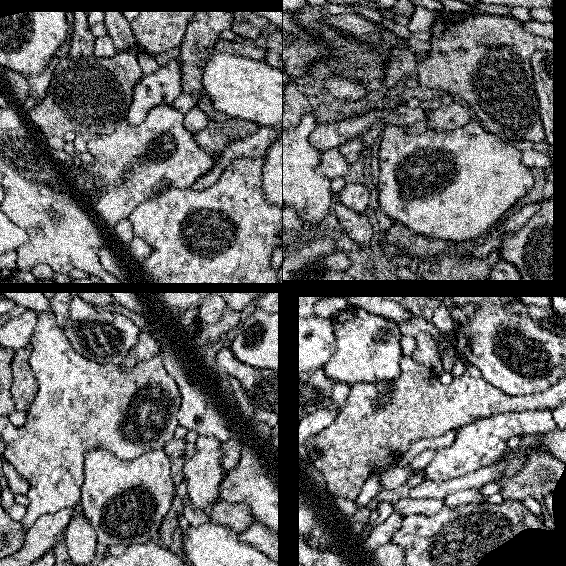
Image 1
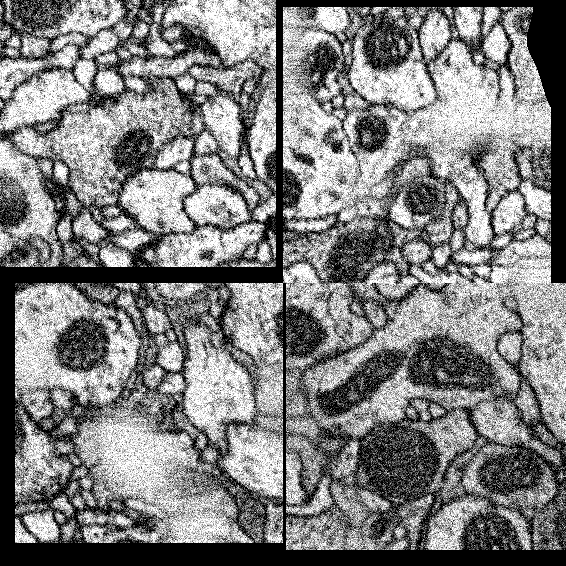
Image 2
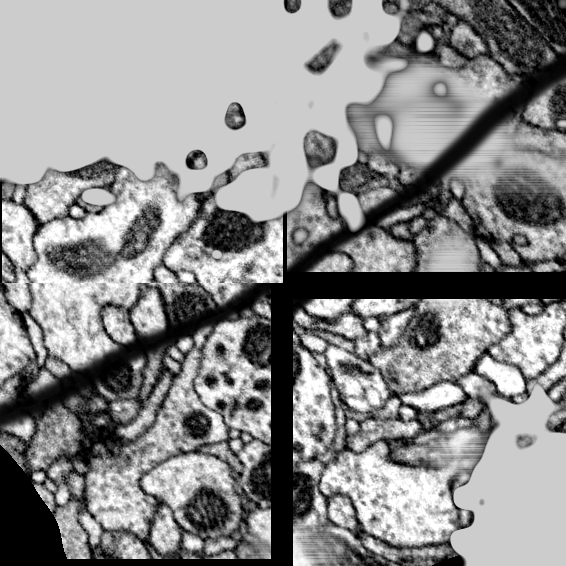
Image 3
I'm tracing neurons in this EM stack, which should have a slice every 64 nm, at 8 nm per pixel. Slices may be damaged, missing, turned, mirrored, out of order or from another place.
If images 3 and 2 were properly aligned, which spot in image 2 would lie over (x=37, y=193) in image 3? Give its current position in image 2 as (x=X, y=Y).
(x=465, y=435)

